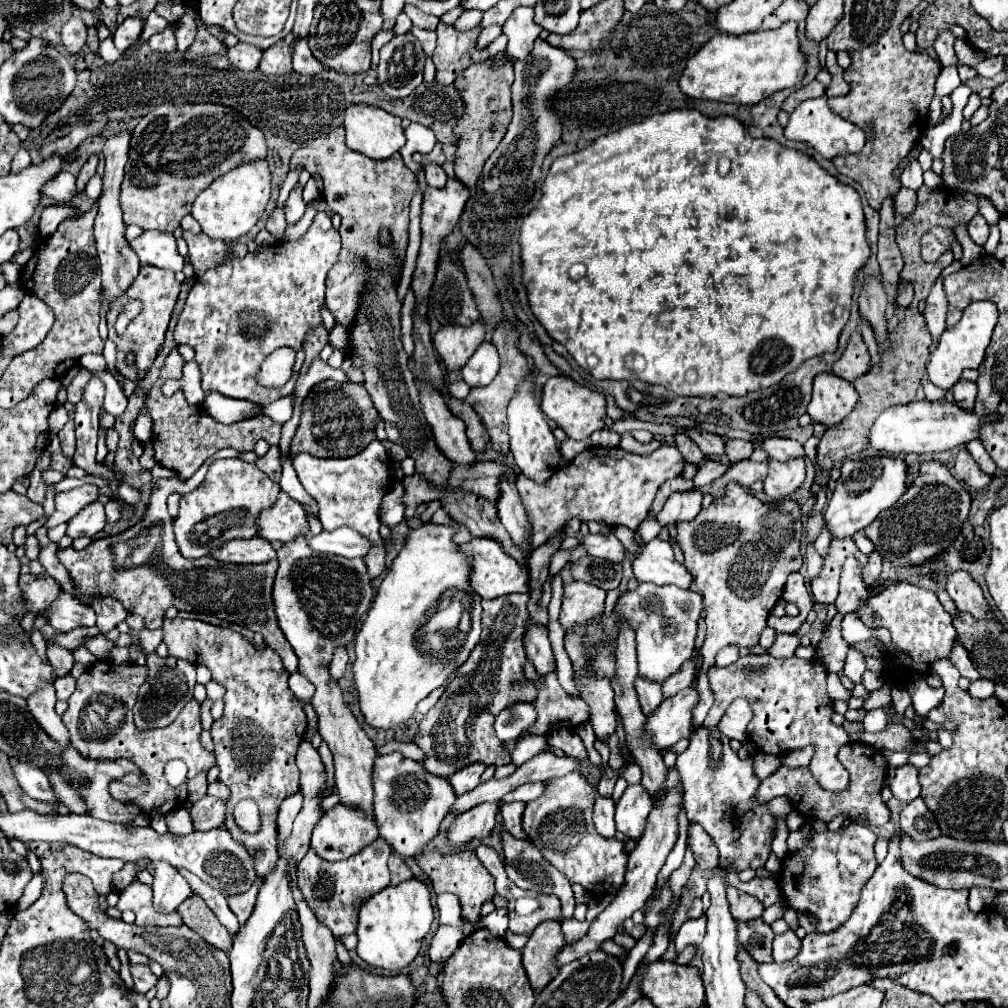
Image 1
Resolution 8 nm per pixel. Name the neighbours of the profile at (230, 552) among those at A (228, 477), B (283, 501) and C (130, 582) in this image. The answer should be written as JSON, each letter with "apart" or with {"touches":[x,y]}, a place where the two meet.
{"A":{"touches":[234,539]},"B":{"touches":[265,539]},"C":{"touches":[240,563]}}

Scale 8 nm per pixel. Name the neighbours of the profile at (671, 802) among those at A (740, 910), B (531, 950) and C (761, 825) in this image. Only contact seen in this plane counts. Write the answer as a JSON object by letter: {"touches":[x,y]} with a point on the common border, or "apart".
{"A":"apart","B":{"touches":[555,955]},"C":{"touches":[680,780]}}

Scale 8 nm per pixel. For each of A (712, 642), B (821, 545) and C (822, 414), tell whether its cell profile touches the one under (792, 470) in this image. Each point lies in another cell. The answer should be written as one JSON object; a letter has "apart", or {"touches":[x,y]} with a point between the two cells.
{"A":{"touches":[782,500]},"B":"apart","C":"apart"}

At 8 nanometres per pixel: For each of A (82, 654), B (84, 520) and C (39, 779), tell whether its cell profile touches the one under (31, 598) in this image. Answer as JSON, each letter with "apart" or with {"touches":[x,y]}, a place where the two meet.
{"A":"apart","B":"apart","C":"apart"}

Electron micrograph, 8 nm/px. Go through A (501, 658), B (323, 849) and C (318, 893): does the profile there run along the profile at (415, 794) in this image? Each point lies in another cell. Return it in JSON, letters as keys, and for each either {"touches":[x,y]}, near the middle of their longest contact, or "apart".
{"A":{"touches":[432,773]},"B":{"touches":[377,825]},"C":{"touches":[387,842]}}

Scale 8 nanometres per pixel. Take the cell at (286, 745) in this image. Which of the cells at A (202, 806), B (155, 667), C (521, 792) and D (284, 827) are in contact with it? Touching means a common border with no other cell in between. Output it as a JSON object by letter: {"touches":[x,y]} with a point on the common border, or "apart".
{"A":{"touches":[225,812]},"B":{"touches":[183,659]},"C":"apart","D":{"touches":[277,812]}}

